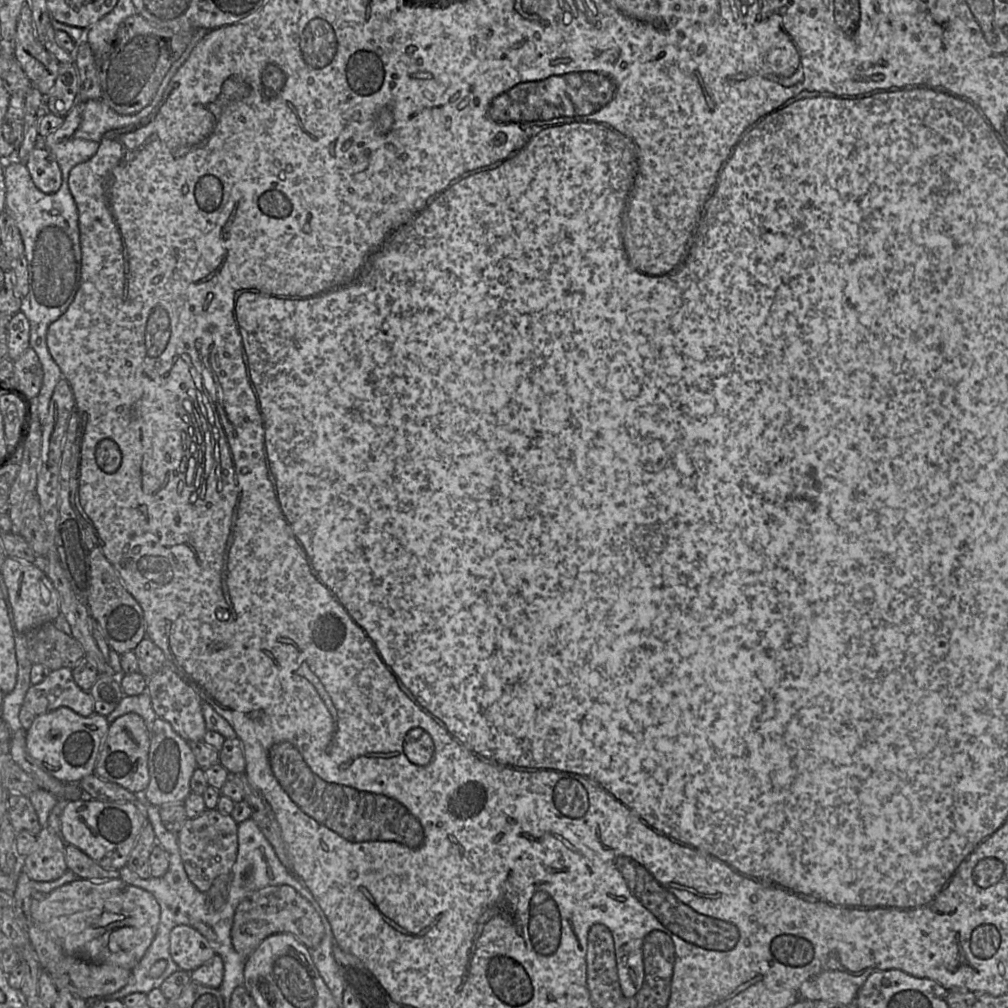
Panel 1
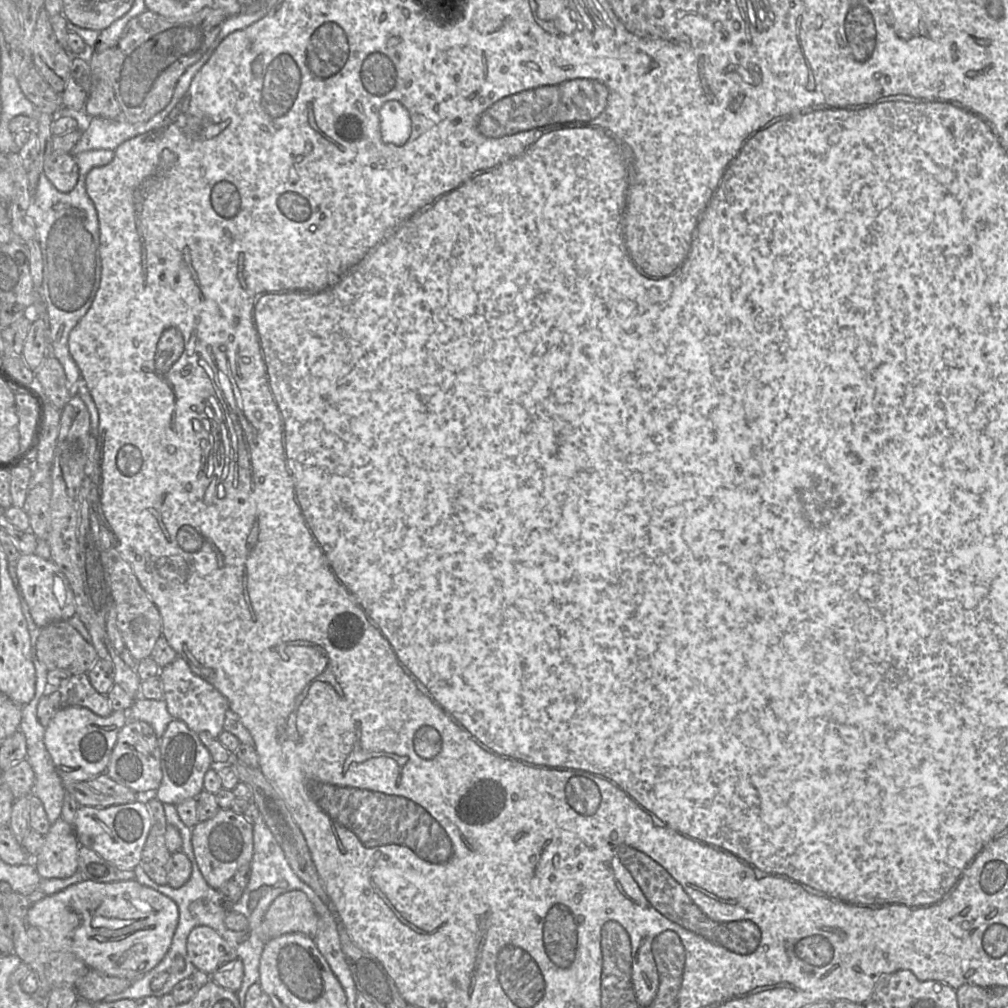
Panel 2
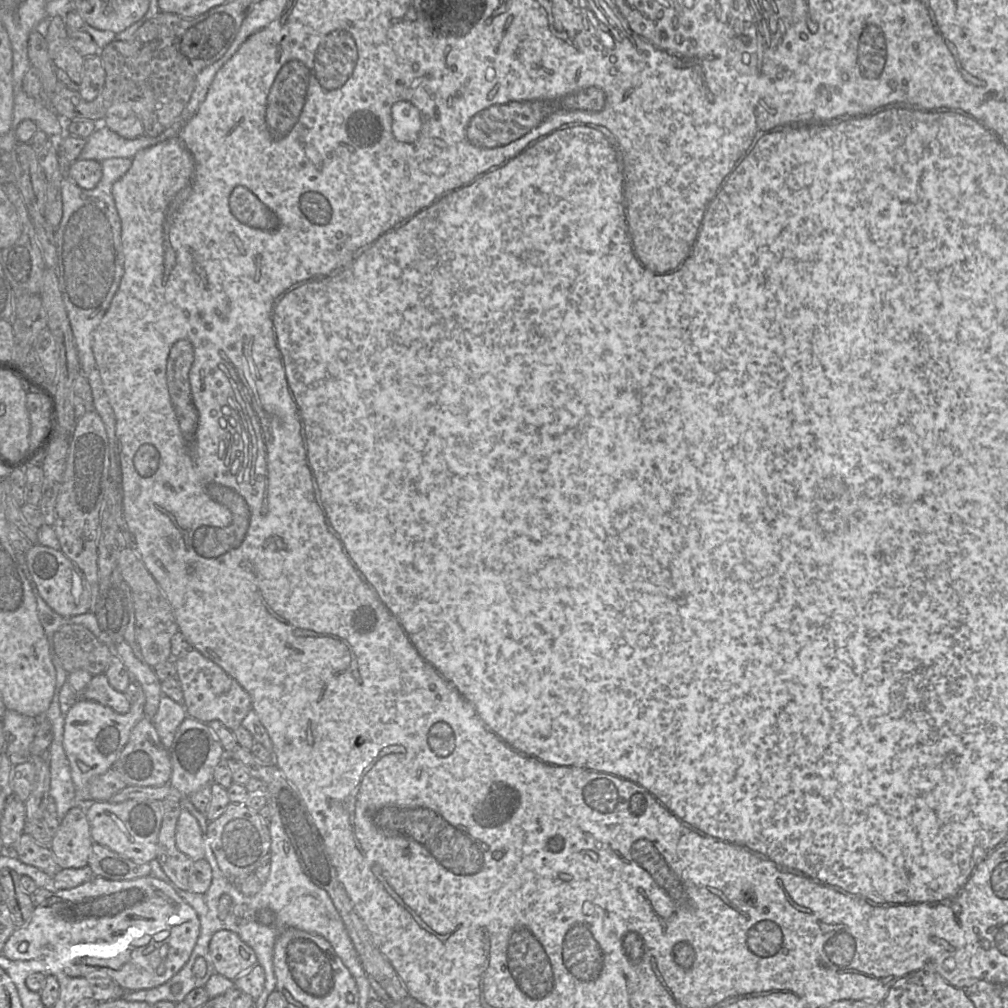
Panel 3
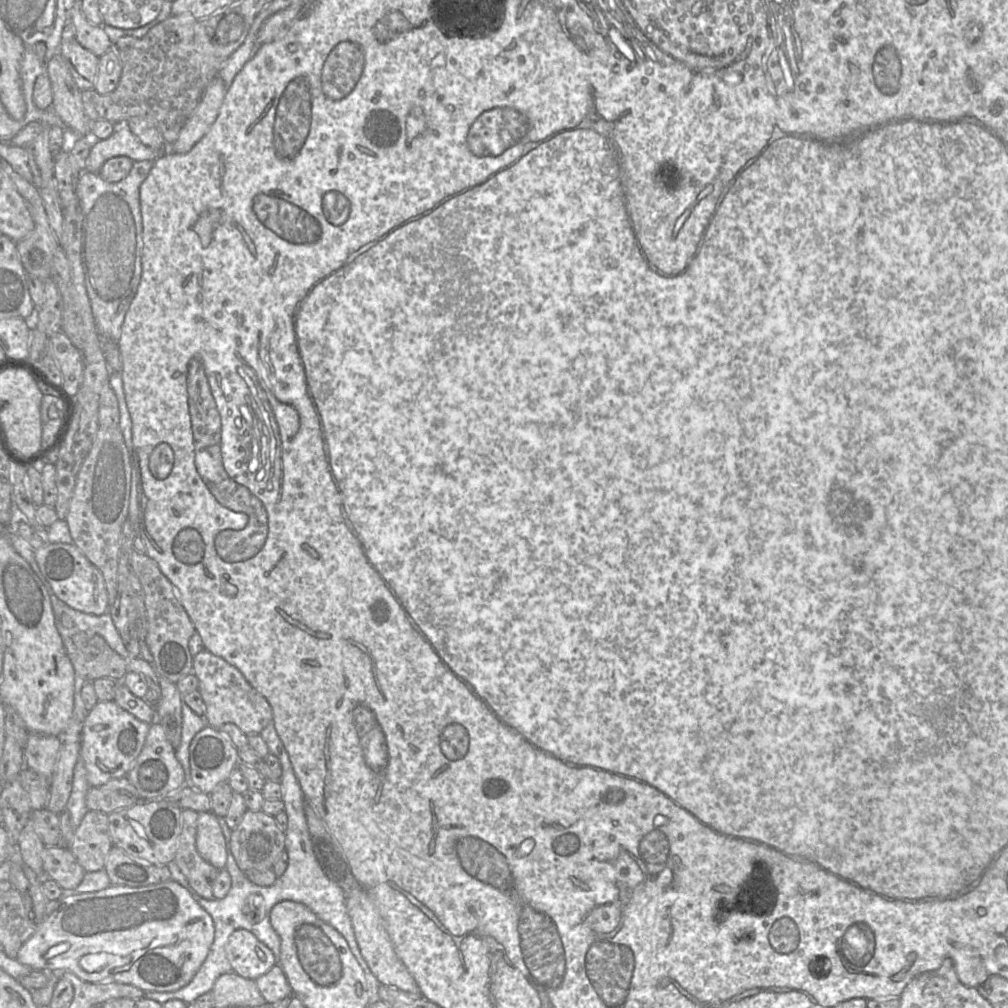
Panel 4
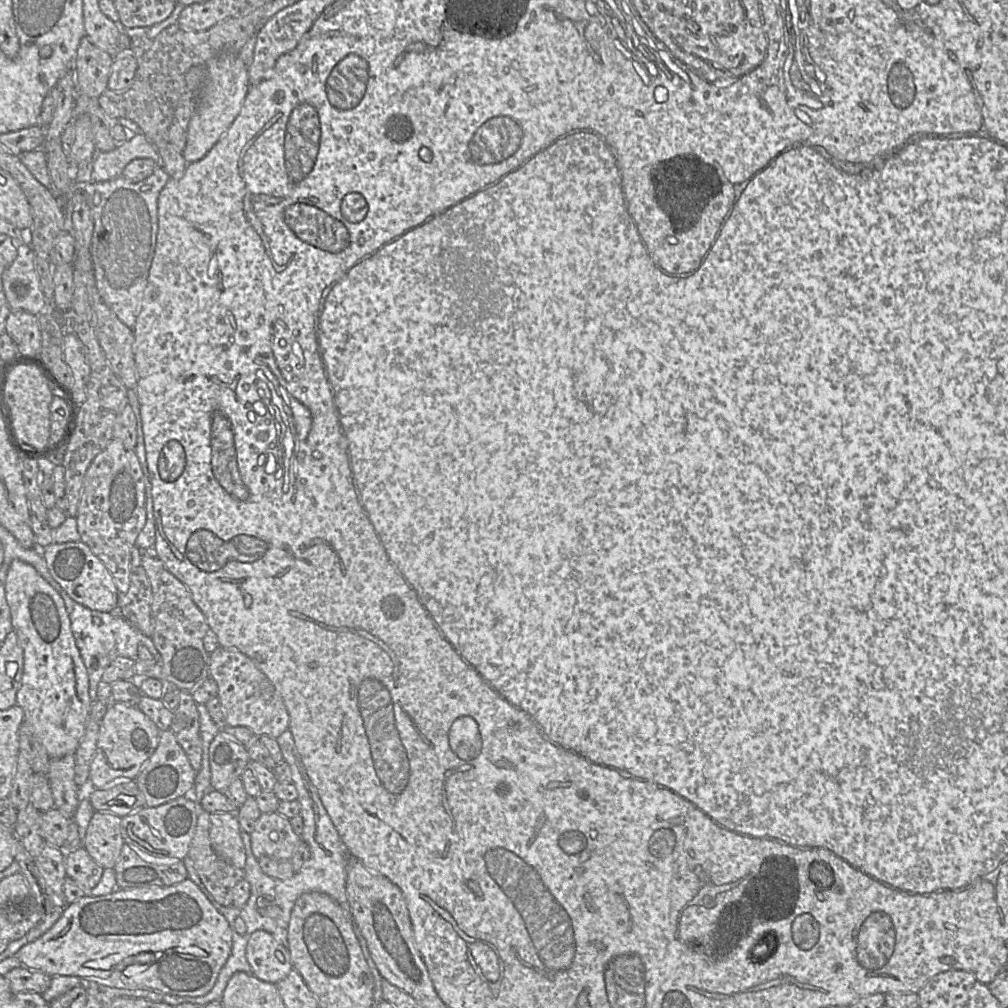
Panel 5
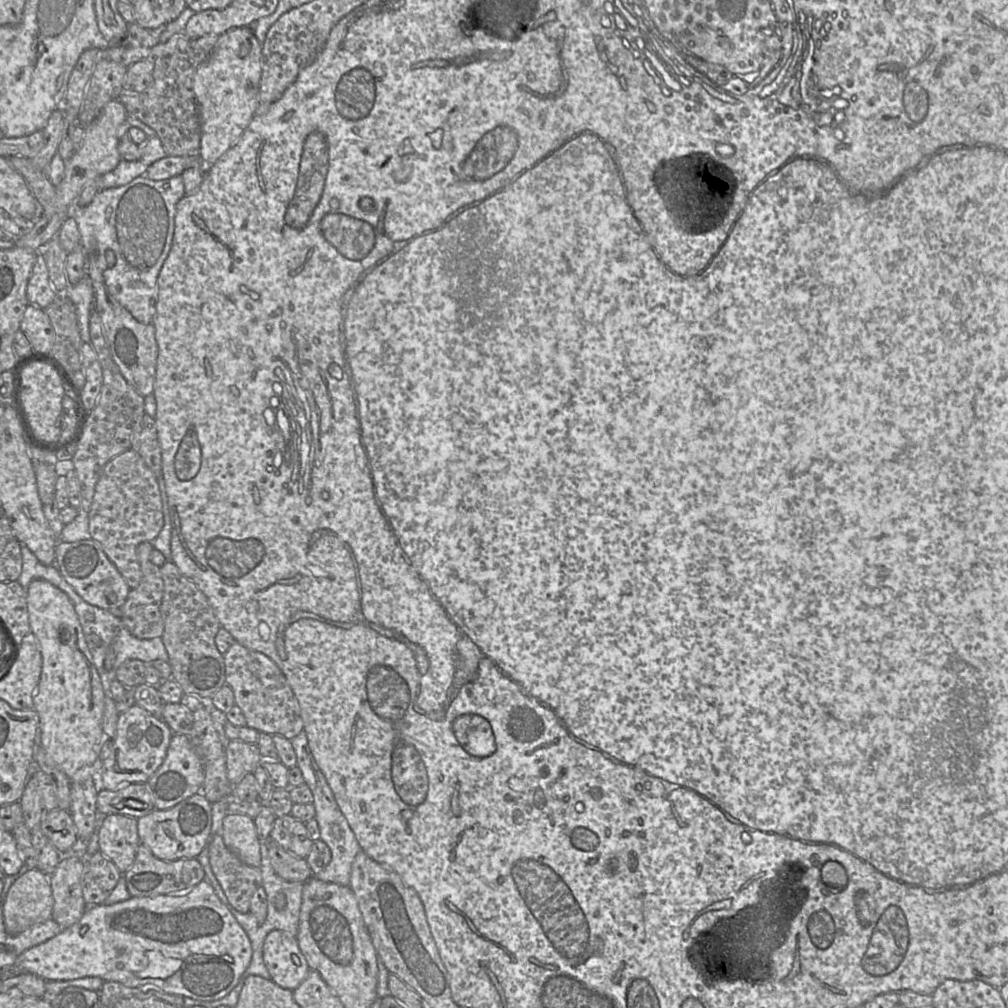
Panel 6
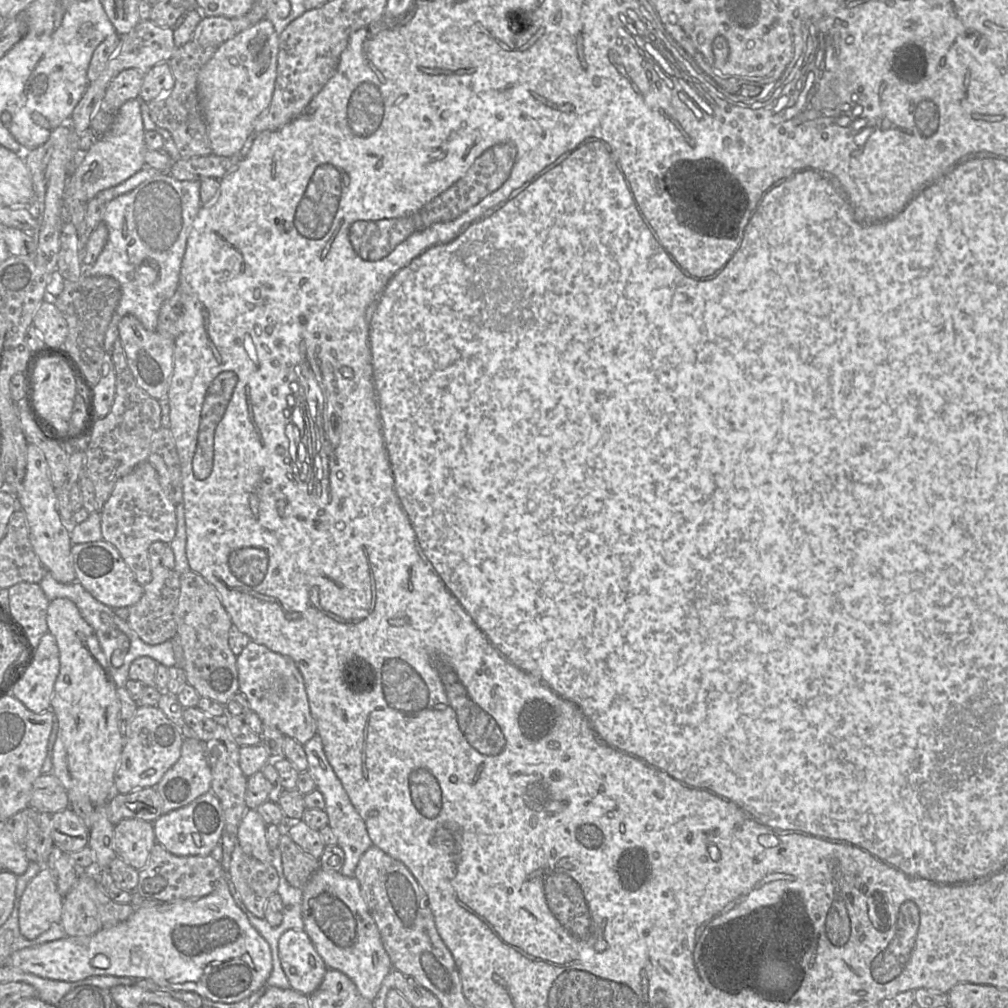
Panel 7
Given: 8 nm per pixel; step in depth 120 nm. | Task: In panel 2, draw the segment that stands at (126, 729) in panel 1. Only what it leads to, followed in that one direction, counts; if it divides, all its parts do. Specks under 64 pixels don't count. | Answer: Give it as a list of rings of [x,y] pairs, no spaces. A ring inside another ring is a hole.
[[[139,720],[128,721],[121,728],[104,773],[140,796],[156,792],[162,780],[160,750],[158,739],[148,723]]]

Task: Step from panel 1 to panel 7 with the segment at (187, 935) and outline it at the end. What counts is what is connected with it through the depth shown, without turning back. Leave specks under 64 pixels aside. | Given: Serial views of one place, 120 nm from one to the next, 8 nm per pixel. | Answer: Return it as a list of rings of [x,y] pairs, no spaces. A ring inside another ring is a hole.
[[[287,930],[278,942],[281,967],[290,988],[310,996],[327,971],[323,959],[304,930]]]

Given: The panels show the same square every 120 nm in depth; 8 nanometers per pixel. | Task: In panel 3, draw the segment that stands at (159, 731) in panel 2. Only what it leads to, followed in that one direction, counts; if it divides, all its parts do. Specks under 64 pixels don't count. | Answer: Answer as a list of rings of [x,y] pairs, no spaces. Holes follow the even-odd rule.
[[[162,696],[156,714],[149,720],[153,723],[160,741],[167,751],[171,748],[181,723],[188,718],[183,705]]]

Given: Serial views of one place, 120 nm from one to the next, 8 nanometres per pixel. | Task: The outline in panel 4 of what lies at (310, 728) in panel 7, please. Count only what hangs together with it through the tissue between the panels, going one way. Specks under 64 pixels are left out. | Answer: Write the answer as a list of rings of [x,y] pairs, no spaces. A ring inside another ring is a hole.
[[[203,650],[193,657],[193,675],[199,681],[198,692],[206,706],[204,720],[218,729],[223,724],[236,725],[246,735],[259,735],[269,724],[273,724],[272,708],[267,699],[257,691],[239,669],[223,658]]]

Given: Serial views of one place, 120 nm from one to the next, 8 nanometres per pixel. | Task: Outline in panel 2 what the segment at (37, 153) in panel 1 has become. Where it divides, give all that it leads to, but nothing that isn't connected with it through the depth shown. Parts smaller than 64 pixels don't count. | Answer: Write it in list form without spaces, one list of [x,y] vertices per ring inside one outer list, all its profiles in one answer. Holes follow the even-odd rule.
[[[53,151],[43,163],[42,173],[60,192],[70,192],[79,178],[74,156]]]

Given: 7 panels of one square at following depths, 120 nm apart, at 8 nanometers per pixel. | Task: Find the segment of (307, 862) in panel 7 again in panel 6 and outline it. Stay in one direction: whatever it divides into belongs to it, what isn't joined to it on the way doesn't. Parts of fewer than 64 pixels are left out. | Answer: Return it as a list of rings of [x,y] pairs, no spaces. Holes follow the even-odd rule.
[[[273,840],[267,842],[267,848],[271,866],[281,879],[304,884],[313,876],[305,858],[293,855]]]

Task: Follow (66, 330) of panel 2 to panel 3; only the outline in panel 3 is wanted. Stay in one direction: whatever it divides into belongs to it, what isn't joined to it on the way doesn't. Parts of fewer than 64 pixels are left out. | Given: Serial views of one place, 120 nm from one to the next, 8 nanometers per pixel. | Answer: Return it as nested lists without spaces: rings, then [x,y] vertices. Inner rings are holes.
[[[129,158],[100,162],[102,178],[96,187],[83,189],[65,177],[61,182],[63,215],[55,229],[59,289],[71,324],[81,372],[86,377],[95,369],[93,334],[110,307],[124,275],[121,220],[112,194],[113,184],[131,167]]]

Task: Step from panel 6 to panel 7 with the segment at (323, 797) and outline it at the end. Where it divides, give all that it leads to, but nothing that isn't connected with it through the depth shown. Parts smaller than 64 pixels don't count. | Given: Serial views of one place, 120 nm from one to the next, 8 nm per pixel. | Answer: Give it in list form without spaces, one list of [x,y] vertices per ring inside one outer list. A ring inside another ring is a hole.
[[[316,734],[303,745],[307,755],[308,770],[313,781],[324,797],[325,809],[329,818],[328,826],[337,837],[337,845],[344,851],[345,860],[340,873],[347,877],[354,876],[355,869],[364,852],[369,849],[373,843],[368,834],[367,827],[363,818],[359,815],[344,789],[340,779],[337,777],[332,766],[324,752],[321,737]]]

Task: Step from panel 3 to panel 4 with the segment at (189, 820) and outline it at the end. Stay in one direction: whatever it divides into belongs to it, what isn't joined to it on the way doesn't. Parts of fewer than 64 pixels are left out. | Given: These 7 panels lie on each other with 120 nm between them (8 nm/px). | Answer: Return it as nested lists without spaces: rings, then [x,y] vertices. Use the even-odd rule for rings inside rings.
[[[211,811],[197,815],[196,848],[199,855],[212,866],[225,869],[228,847],[220,819]]]

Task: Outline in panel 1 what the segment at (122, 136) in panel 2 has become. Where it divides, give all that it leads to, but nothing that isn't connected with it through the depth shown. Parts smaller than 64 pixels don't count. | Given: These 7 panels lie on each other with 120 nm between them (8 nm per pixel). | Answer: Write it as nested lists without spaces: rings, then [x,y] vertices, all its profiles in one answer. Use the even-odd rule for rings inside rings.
[[[89,100],[83,104],[82,120],[74,137],[99,143],[108,131],[141,125],[159,104],[133,115],[120,115],[102,100]]]

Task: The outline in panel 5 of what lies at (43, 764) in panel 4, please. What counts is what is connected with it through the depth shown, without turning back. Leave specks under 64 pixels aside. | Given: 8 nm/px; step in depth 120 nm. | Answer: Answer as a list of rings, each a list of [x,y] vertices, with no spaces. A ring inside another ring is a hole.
[[[74,755],[51,758],[49,771],[45,775],[52,791],[54,808],[71,821],[78,807],[79,787],[75,783]]]

